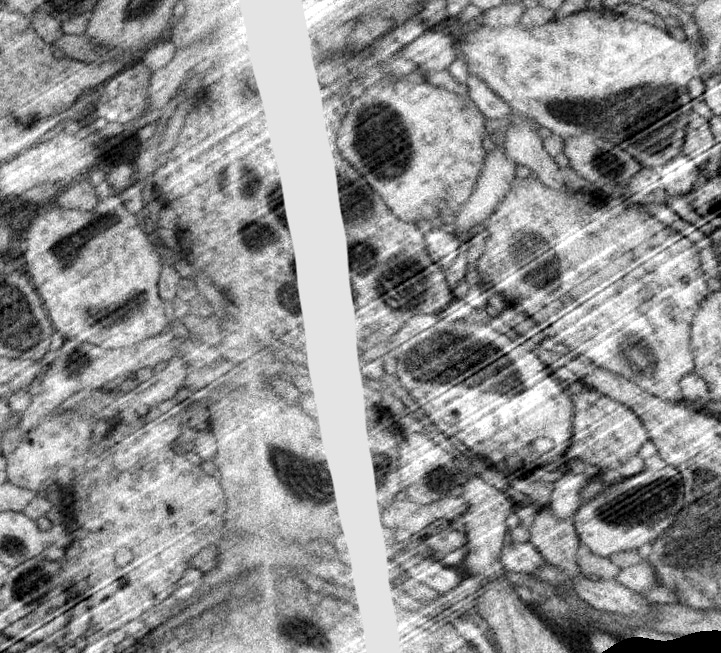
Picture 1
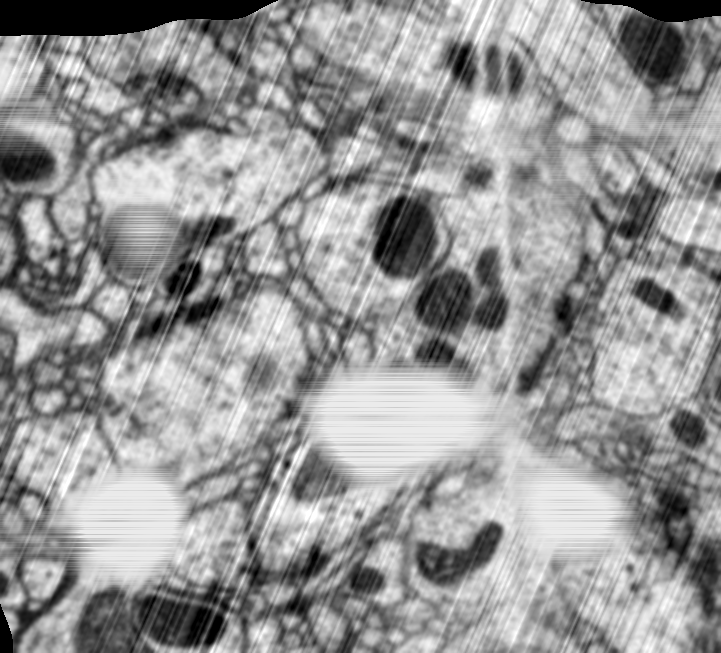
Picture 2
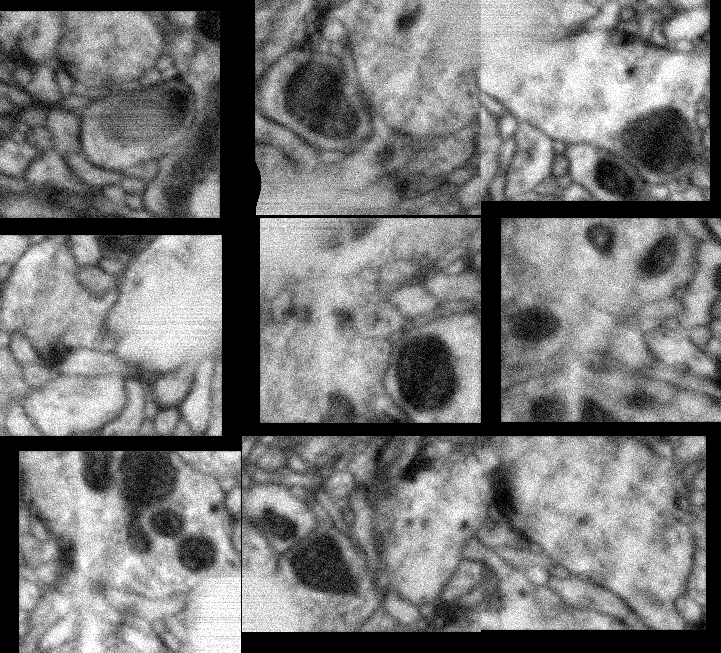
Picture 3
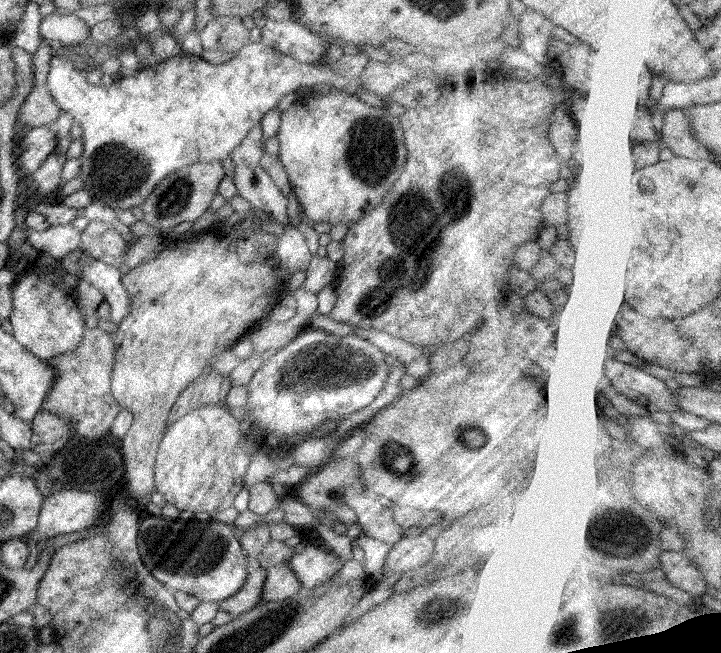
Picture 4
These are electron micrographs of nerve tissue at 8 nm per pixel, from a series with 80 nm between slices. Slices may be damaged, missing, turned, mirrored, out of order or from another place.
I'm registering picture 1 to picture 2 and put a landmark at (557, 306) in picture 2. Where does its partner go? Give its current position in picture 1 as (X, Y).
(189, 230)

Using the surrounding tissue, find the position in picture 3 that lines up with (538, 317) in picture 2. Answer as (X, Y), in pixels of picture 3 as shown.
(51, 488)

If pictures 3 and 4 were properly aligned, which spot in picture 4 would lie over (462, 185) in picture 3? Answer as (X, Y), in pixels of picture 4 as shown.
(646, 374)

